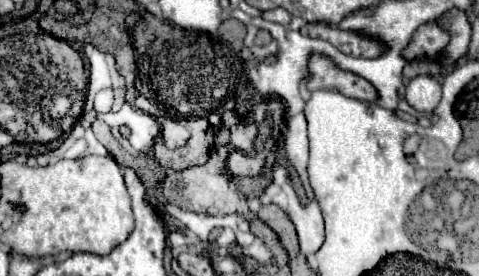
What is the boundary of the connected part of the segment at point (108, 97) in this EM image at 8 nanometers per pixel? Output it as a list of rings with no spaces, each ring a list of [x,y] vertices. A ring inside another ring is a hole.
[[[110,88],[98,92],[96,98],[94,98],[94,110],[96,110],[98,114],[110,112],[110,108],[112,108],[112,100],[114,100],[114,92],[112,92]]]

